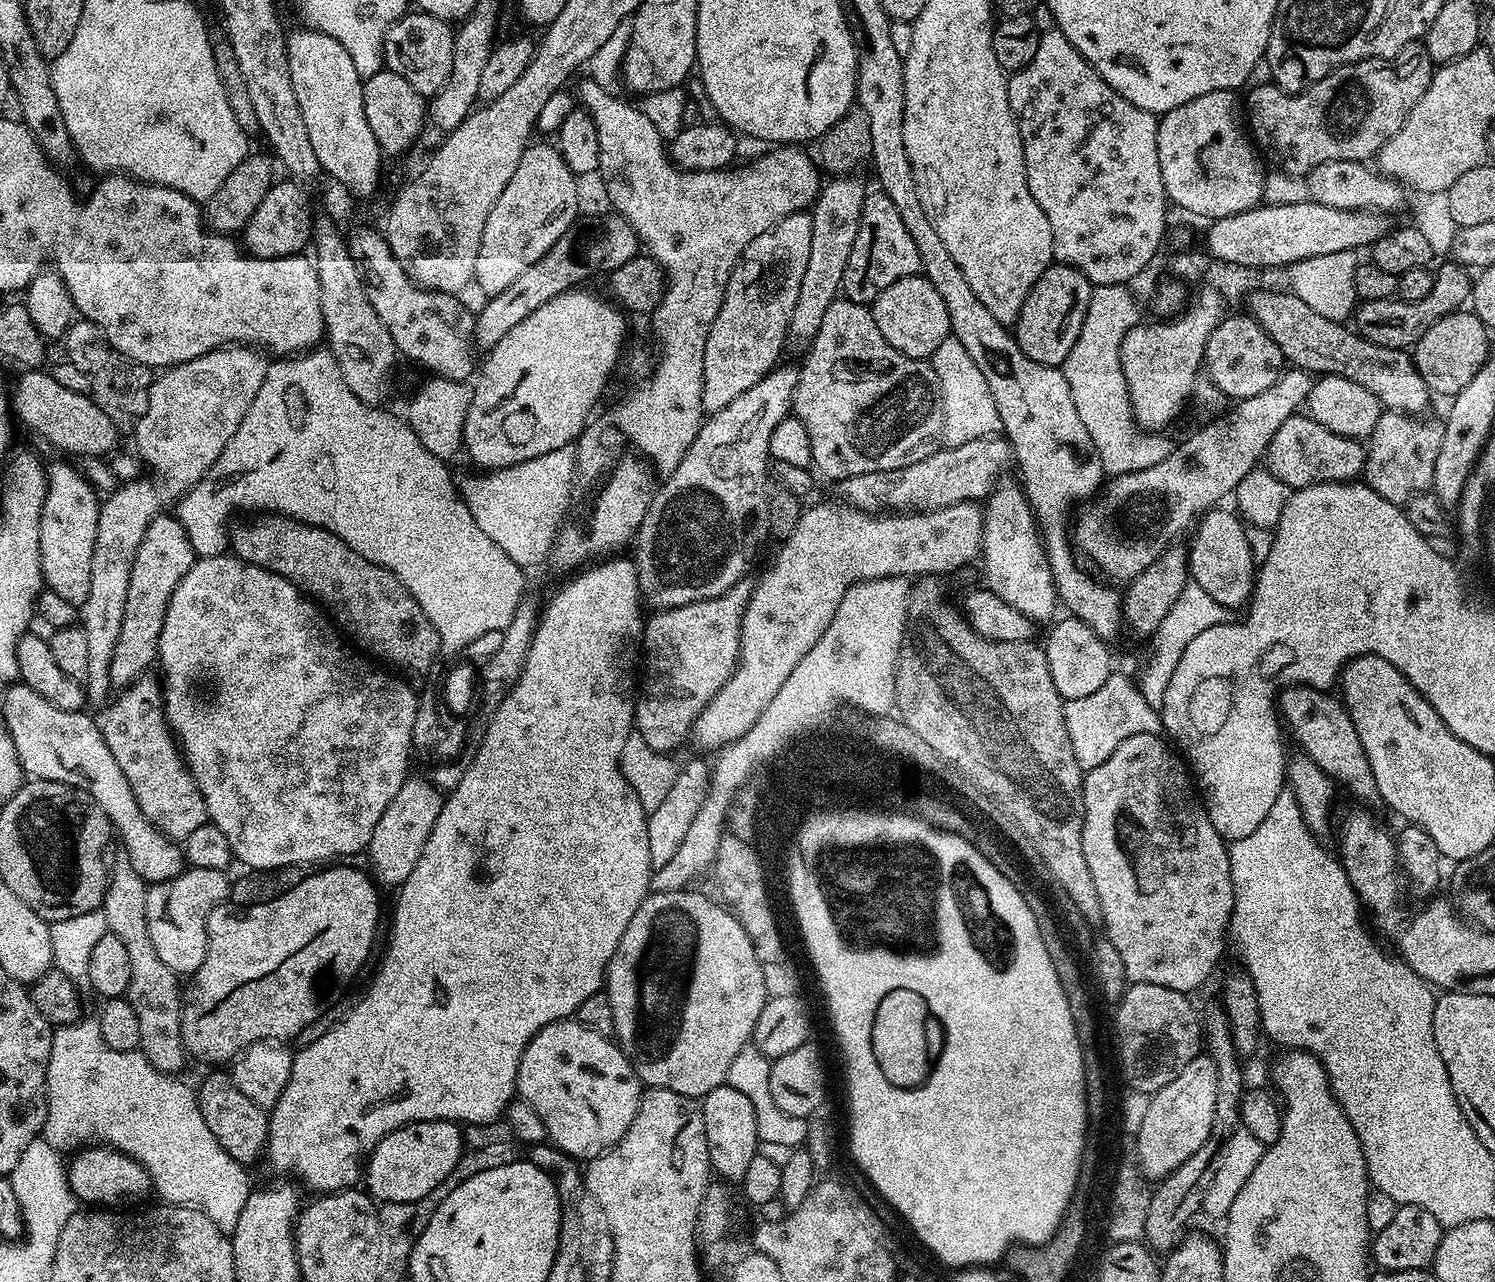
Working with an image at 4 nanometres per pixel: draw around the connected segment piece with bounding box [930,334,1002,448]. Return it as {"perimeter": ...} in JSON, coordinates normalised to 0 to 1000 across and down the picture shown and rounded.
{"perimeter":[[[636,261],[625,273],[622,278],[623,288],[629,299],[629,314],[631,317],[631,346],[633,349],[646,348],[646,345],[660,343],[666,341],[670,335],[670,326],[668,326],[668,317],[662,308],[662,301],[657,295],[657,289],[649,279],[649,275]]]}

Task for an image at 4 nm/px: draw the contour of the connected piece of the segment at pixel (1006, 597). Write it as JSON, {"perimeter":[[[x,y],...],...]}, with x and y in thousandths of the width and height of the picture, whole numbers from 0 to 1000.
{"perimeter":[[[680,376],[672,377],[667,377],[664,380],[657,396],[658,413],[656,427],[658,437],[658,455],[665,463],[668,463],[673,473],[681,476],[687,484],[703,484],[704,477],[708,474],[706,455],[701,441],[701,432],[698,429],[693,403],[690,401],[684,380]]]}

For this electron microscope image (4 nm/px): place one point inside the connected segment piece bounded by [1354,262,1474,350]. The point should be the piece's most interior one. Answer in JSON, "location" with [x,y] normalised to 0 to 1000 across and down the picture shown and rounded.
{"location":[934,252]}

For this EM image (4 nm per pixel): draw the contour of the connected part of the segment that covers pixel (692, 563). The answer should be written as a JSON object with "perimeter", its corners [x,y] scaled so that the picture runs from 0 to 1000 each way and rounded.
{"perimeter":[[[520,285],[516,290],[513,290],[504,301],[502,301],[502,304],[494,307],[494,310],[491,310],[491,314],[483,317],[483,320],[476,322],[468,332],[467,339],[463,347],[459,351],[456,360],[454,360],[454,363],[446,369],[446,371],[447,371],[447,375],[442,381],[441,378],[438,381],[436,391],[433,392],[432,401],[429,404],[428,412],[425,414],[424,419],[424,428],[425,427],[424,439],[427,448],[428,463],[433,470],[434,468],[437,471],[435,473],[437,475],[453,474],[454,473],[459,473],[462,470],[470,470],[475,466],[480,466],[483,463],[486,463],[486,460],[488,460],[493,454],[501,449],[500,439],[503,437],[503,430],[506,427],[506,421],[510,420],[514,415],[514,381],[512,378],[515,374],[515,356],[514,354],[515,339],[518,339],[518,332],[520,332],[520,329],[523,329],[523,326],[526,326],[530,321],[530,311],[532,307],[534,294],[534,286],[524,287],[524,285]]]}

